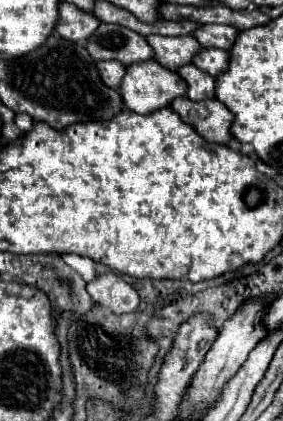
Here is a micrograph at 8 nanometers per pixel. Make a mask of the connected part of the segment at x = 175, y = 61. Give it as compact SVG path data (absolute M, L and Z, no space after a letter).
M148 35L146 41L150 41L154 59L170 71L176 71L178 67L190 63L192 57L202 49L192 35L178 35L178 37Z

